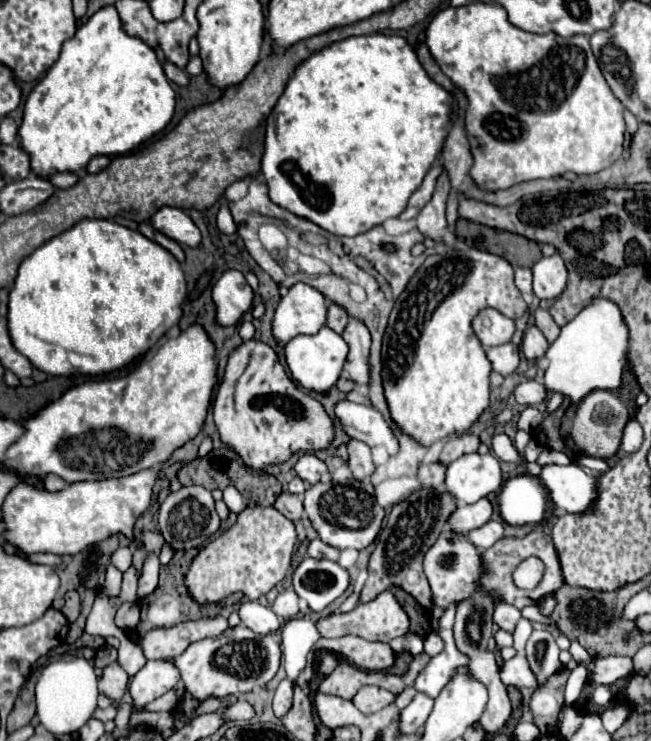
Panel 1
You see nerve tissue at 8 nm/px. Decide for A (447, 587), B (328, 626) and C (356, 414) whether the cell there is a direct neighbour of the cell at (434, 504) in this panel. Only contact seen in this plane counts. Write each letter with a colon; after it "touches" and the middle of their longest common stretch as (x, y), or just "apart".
A: touches (423, 566)
B: touches (374, 597)
C: apart

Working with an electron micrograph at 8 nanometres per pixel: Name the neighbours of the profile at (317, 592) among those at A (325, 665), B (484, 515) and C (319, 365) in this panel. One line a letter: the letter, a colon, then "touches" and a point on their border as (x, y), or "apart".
A: apart
B: apart
C: apart

